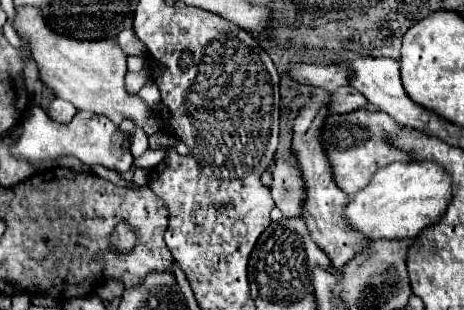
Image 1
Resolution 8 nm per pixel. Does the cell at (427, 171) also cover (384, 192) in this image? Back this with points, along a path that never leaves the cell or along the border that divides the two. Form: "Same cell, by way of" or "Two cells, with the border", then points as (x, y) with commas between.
Same cell, by way of (407, 194)

